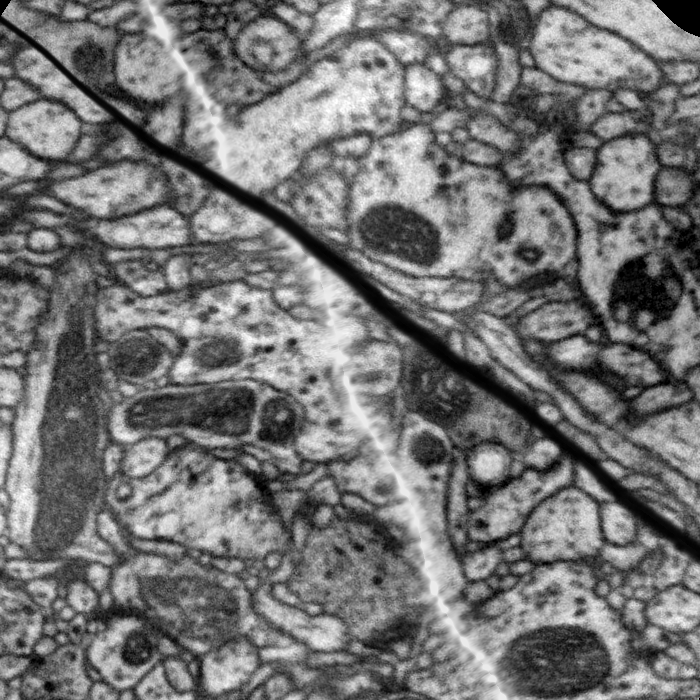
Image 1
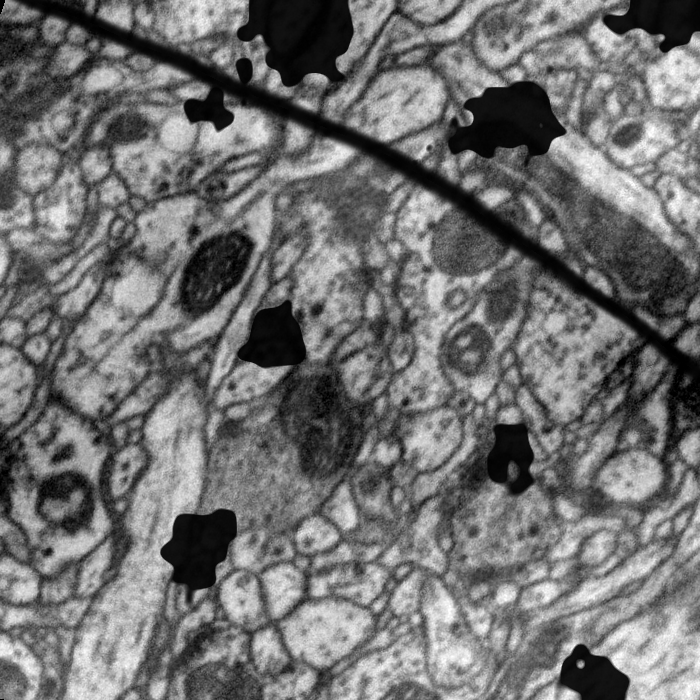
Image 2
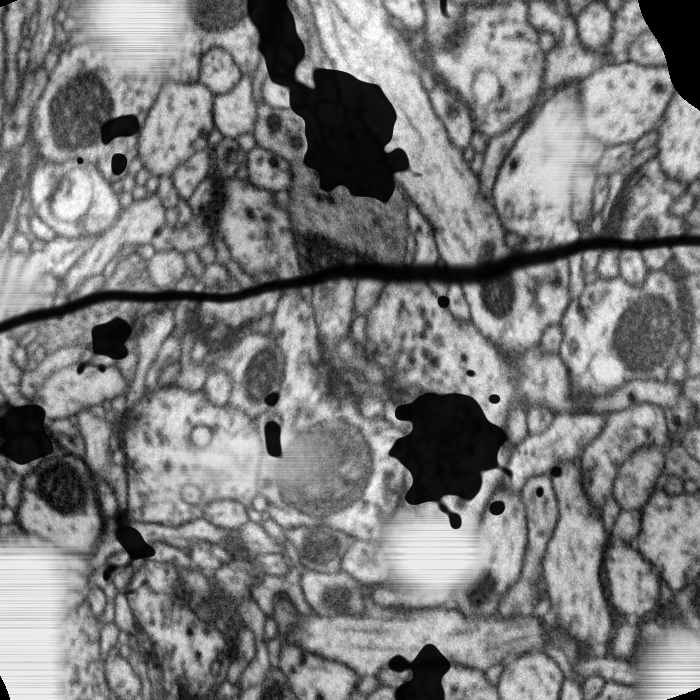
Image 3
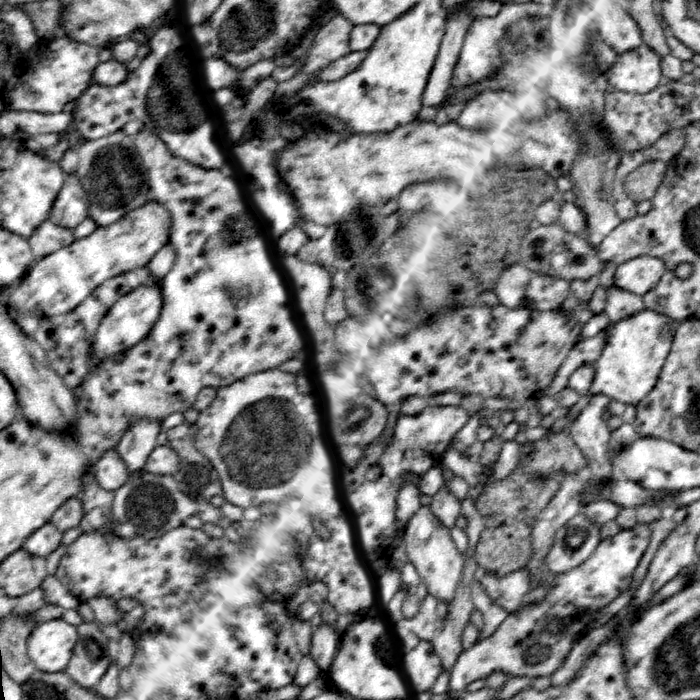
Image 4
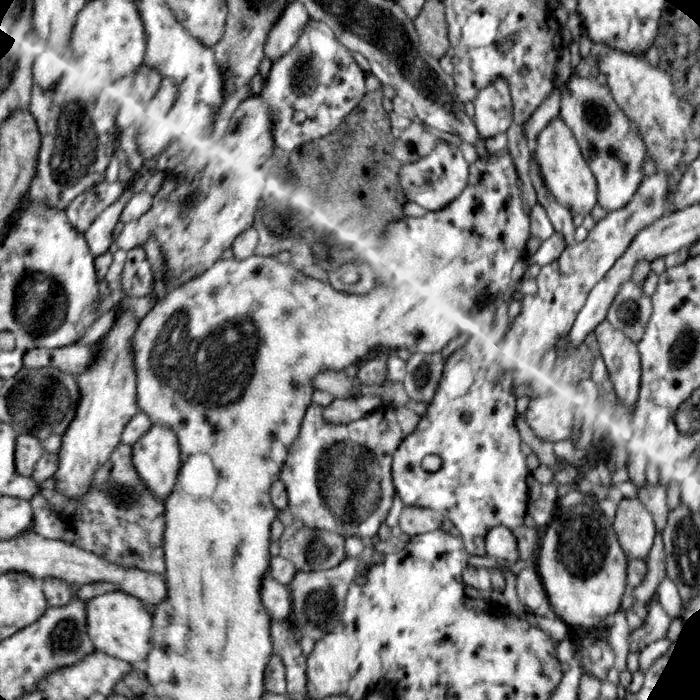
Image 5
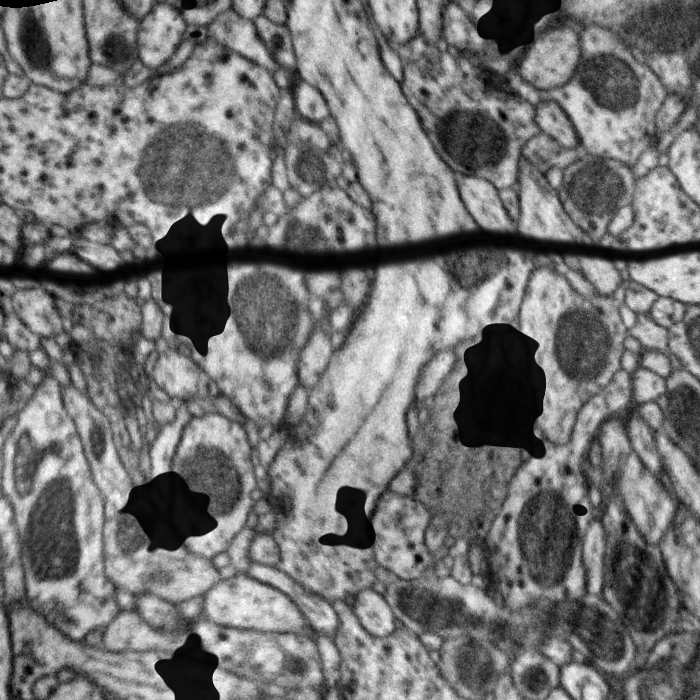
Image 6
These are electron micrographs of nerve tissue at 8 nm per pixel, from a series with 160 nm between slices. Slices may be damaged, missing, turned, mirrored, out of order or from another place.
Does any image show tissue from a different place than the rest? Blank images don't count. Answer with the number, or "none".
none

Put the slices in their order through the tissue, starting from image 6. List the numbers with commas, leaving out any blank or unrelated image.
6, 5, 4, 3, 2, 1

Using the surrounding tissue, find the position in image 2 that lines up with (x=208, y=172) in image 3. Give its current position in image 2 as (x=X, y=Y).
(x=347, y=571)

